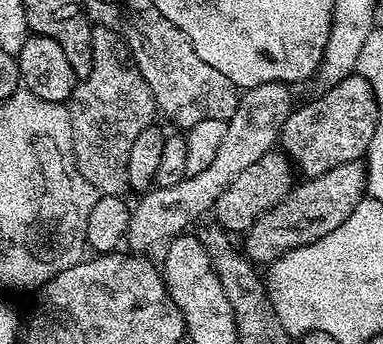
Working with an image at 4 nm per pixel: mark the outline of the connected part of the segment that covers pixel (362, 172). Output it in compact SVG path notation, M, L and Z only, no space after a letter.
M363 161L338 164L338 168L322 172L322 176L297 181L281 202L258 216L255 224L248 227L243 235L243 253L253 264L271 264L286 252L302 248L329 232L334 232L334 228L338 228L338 224L345 222L350 212L354 212L356 205L364 201L366 184L367 172Z

